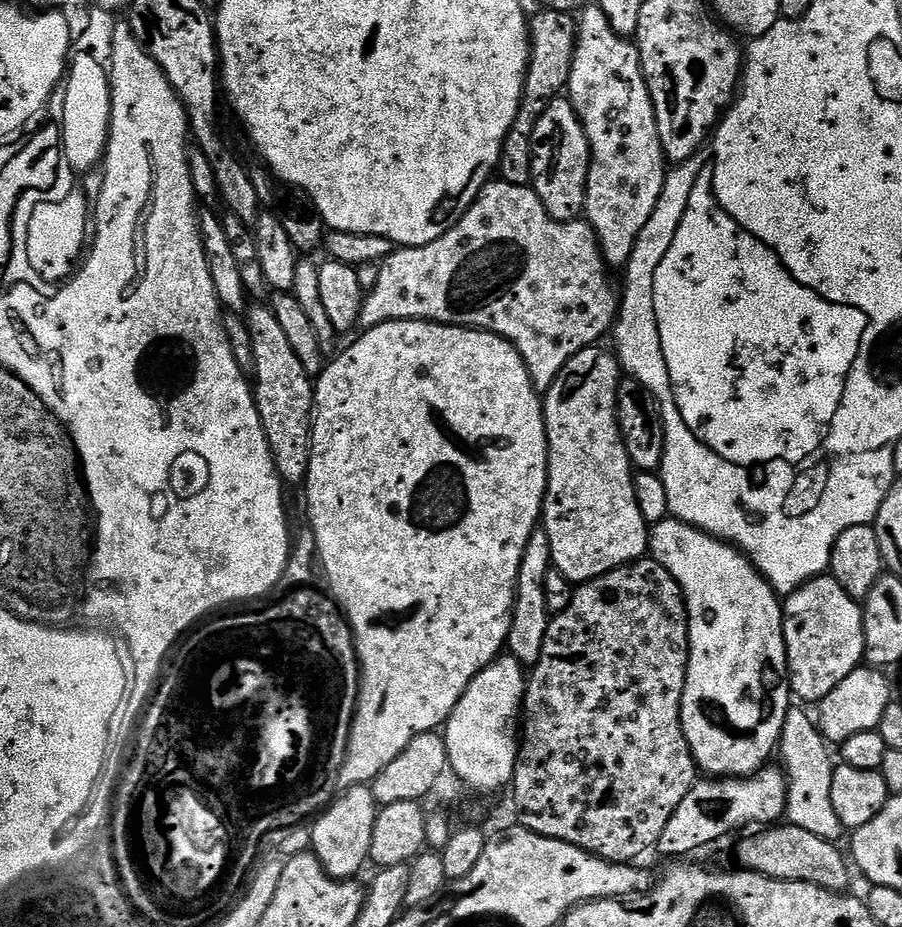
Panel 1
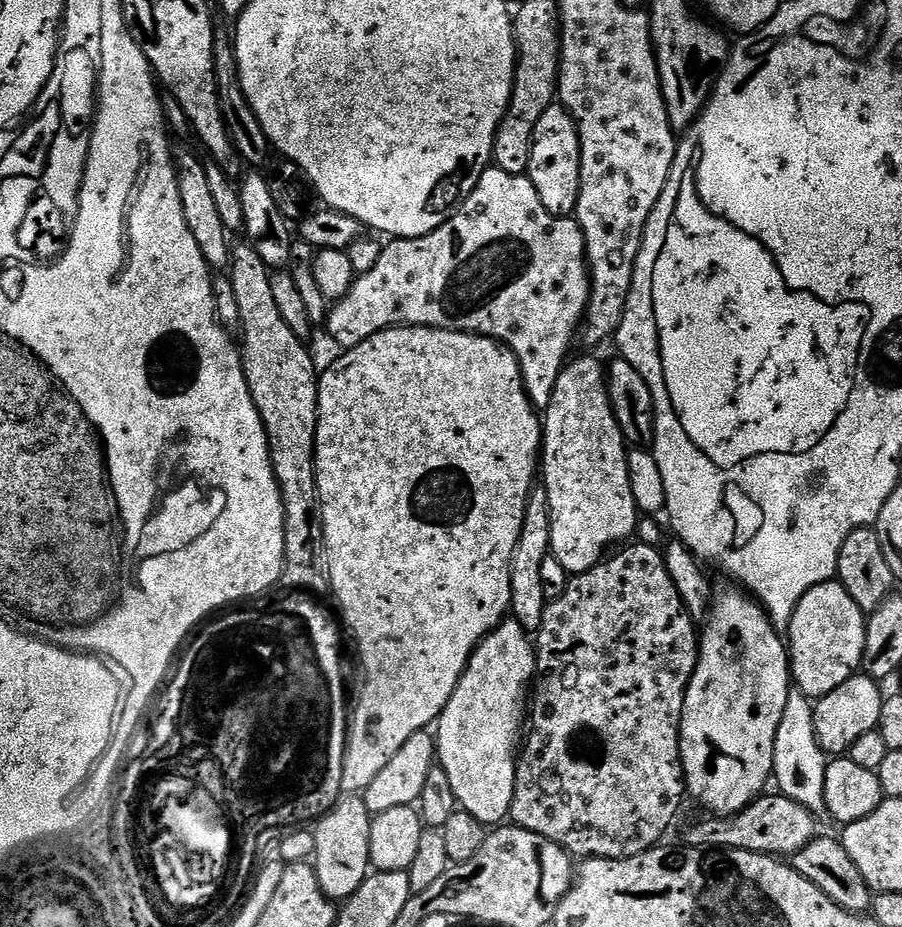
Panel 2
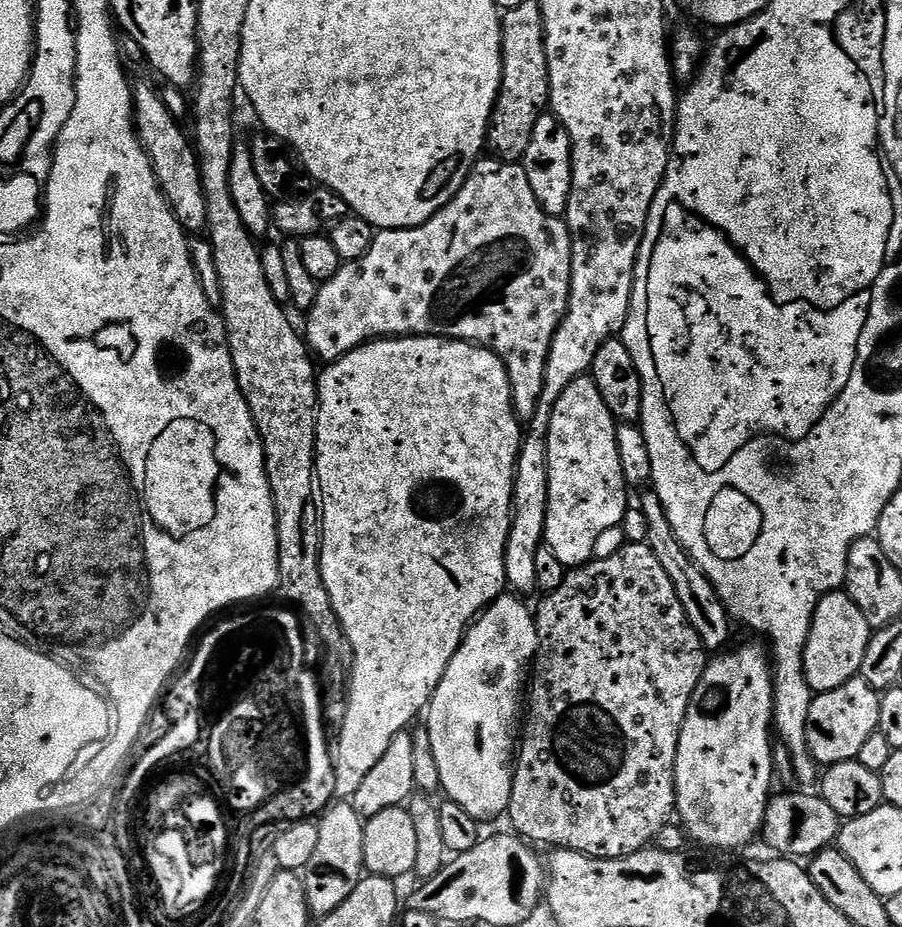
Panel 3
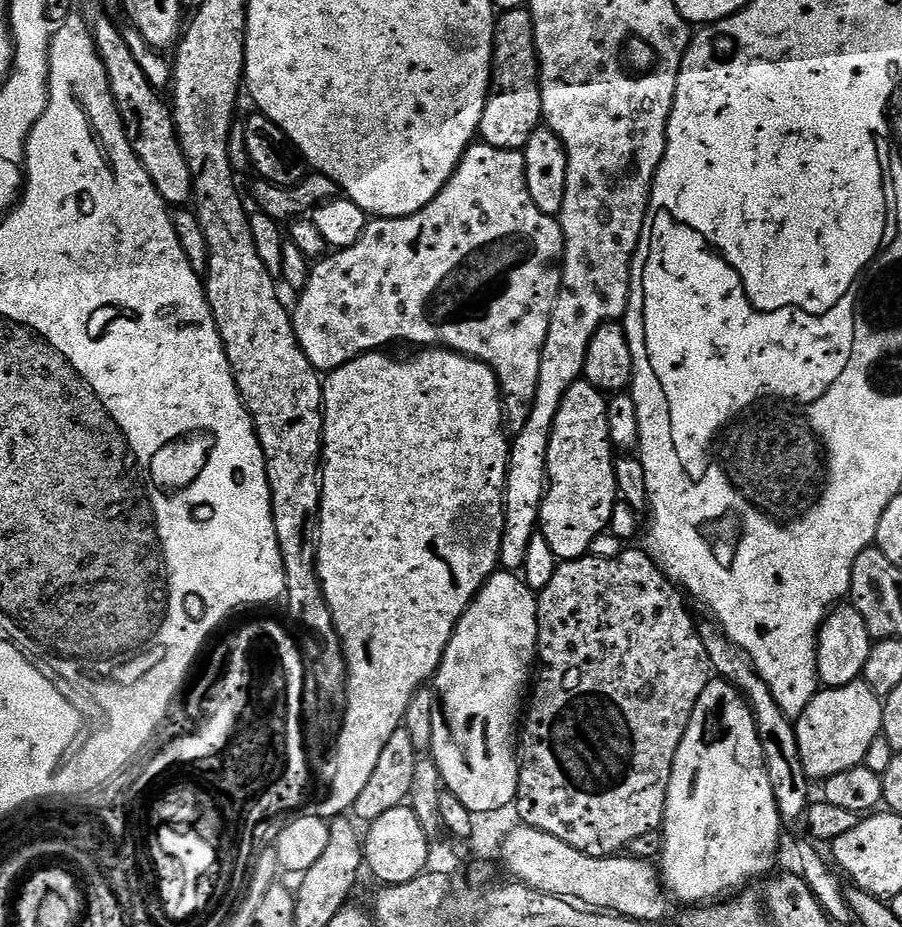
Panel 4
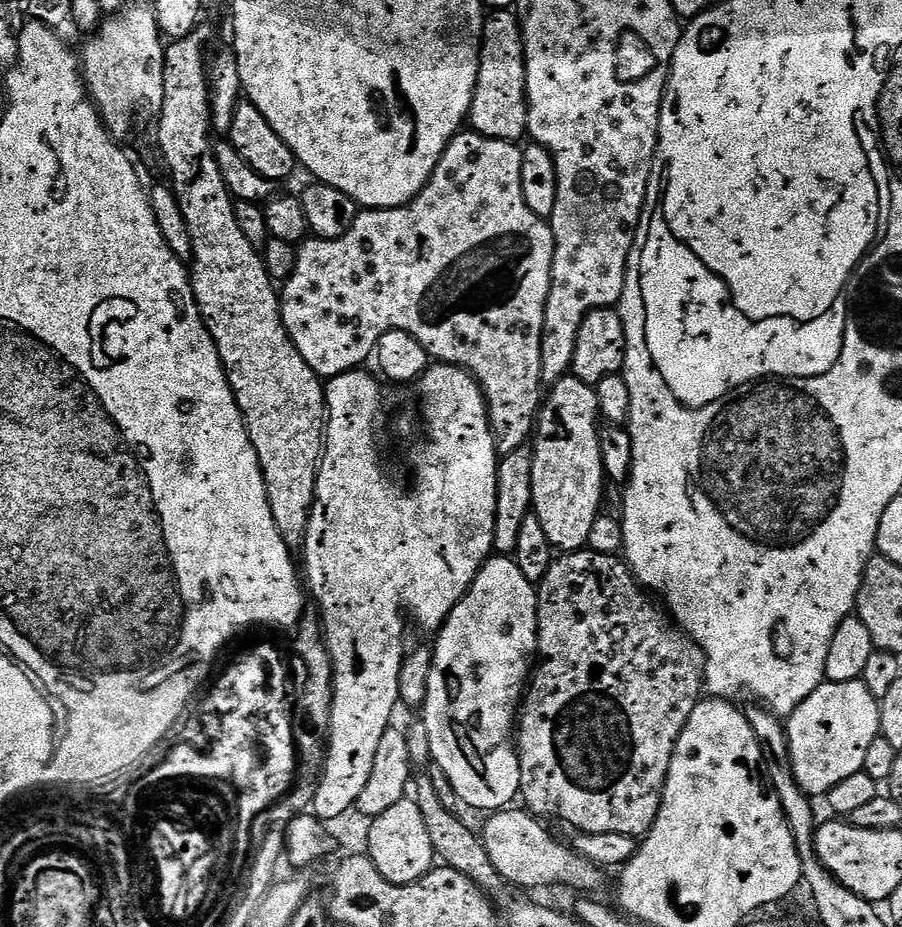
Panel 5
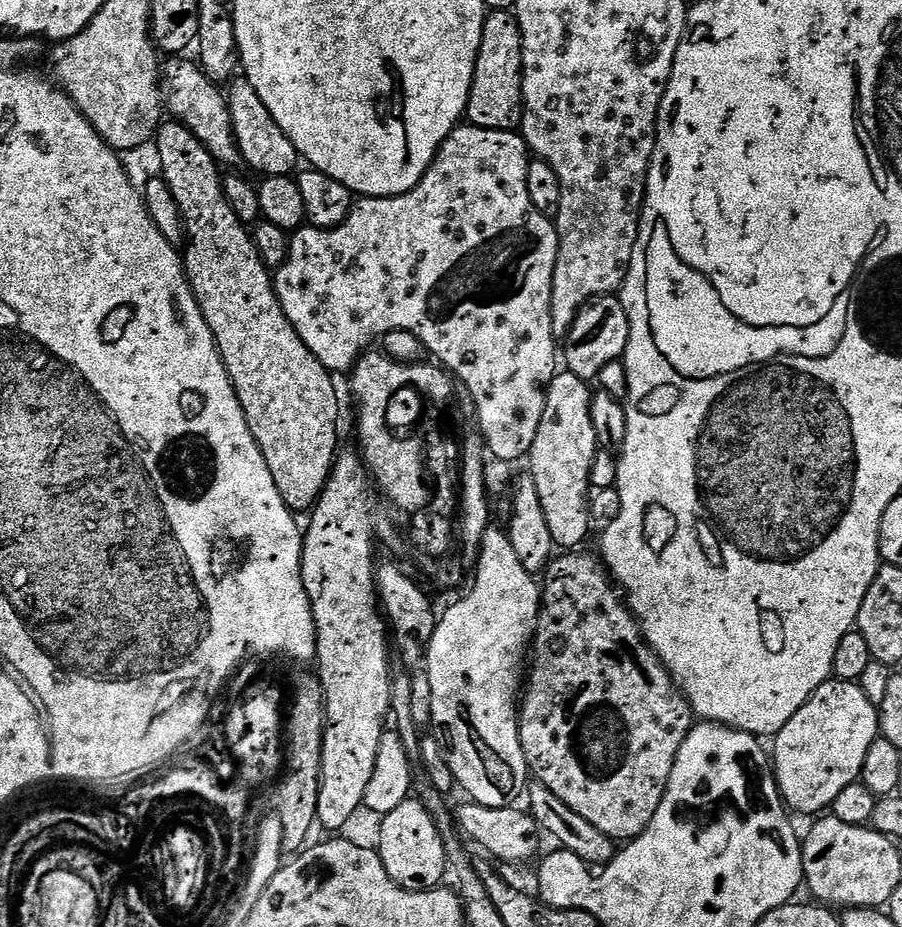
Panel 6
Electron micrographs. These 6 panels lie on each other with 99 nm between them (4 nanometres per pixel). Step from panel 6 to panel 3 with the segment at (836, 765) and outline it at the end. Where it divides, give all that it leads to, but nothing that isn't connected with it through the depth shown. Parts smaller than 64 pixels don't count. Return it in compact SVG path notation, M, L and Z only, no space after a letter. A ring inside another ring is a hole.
M857 678L830 690L813 695L810 714L806 722L808 753L817 765L827 766L859 757L866 738L880 726L881 693L871 688L863 678Z

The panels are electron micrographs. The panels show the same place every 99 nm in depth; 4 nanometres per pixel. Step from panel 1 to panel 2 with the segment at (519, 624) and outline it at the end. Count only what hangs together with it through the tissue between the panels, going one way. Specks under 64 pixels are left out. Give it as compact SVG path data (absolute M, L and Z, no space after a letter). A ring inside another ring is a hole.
M543 486L532 489L532 496L526 506L526 518L522 522L522 534L518 534L518 546L514 550L512 569L510 570L510 590L512 591L511 619L517 620L525 632L535 633L542 626L544 610L550 601L542 594L542 562L552 551L550 538L550 506L548 495Z

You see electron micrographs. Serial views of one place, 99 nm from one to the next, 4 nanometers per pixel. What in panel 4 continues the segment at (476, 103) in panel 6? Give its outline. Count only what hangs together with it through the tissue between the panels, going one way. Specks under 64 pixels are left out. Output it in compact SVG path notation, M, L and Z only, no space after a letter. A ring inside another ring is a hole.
M527 7L500 12L496 18L496 36L492 39L492 85L488 87L486 106L482 110L479 139L495 148L519 152L530 142L530 134L534 134L534 130L541 127L543 114L540 98L540 60L536 56L532 13Z

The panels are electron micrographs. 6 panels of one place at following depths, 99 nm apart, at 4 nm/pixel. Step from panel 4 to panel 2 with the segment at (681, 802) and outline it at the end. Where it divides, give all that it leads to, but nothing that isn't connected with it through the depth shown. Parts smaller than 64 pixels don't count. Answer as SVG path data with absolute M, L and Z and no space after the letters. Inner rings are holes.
M728 586L725 592L715 593L710 604L710 611L700 638L700 657L696 663L694 674L688 683L686 698L682 706L682 722L680 723L680 761L684 767L684 783L689 797L692 796L705 808L705 813L715 814L717 817L732 817L736 813L743 811L753 800L765 791L764 788L773 779L772 763L774 762L774 738L778 726L782 722L782 710L786 710L786 702L790 691L790 661L788 659L788 649L783 635L778 633L777 625L772 623L767 612L760 607L759 603L749 593L736 586Z

